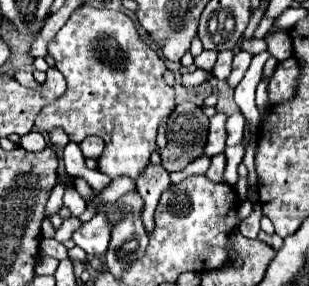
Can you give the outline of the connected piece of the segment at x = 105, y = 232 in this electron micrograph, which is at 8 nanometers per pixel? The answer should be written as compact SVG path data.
M95 214L73 234L73 240L89 256L101 256L111 242L111 218L107 214Z

